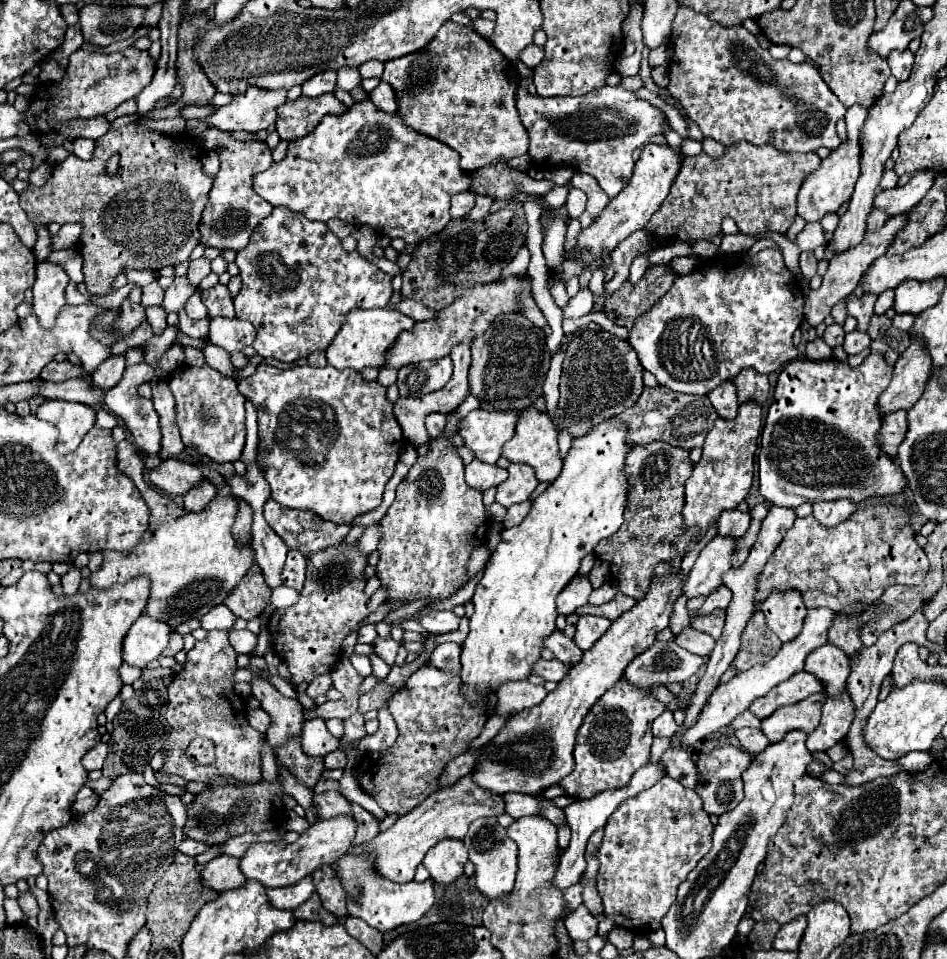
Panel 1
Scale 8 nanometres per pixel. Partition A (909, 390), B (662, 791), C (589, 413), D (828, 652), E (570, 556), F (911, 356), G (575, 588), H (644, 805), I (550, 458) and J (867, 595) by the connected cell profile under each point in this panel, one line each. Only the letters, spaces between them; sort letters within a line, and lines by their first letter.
A F
B H
C
D
E
G
I
J

